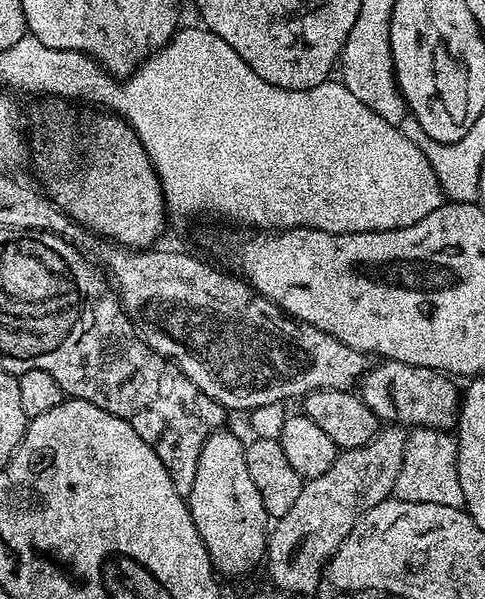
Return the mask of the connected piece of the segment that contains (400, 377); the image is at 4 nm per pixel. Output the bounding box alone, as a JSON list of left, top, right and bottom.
[358,360,462,429]

